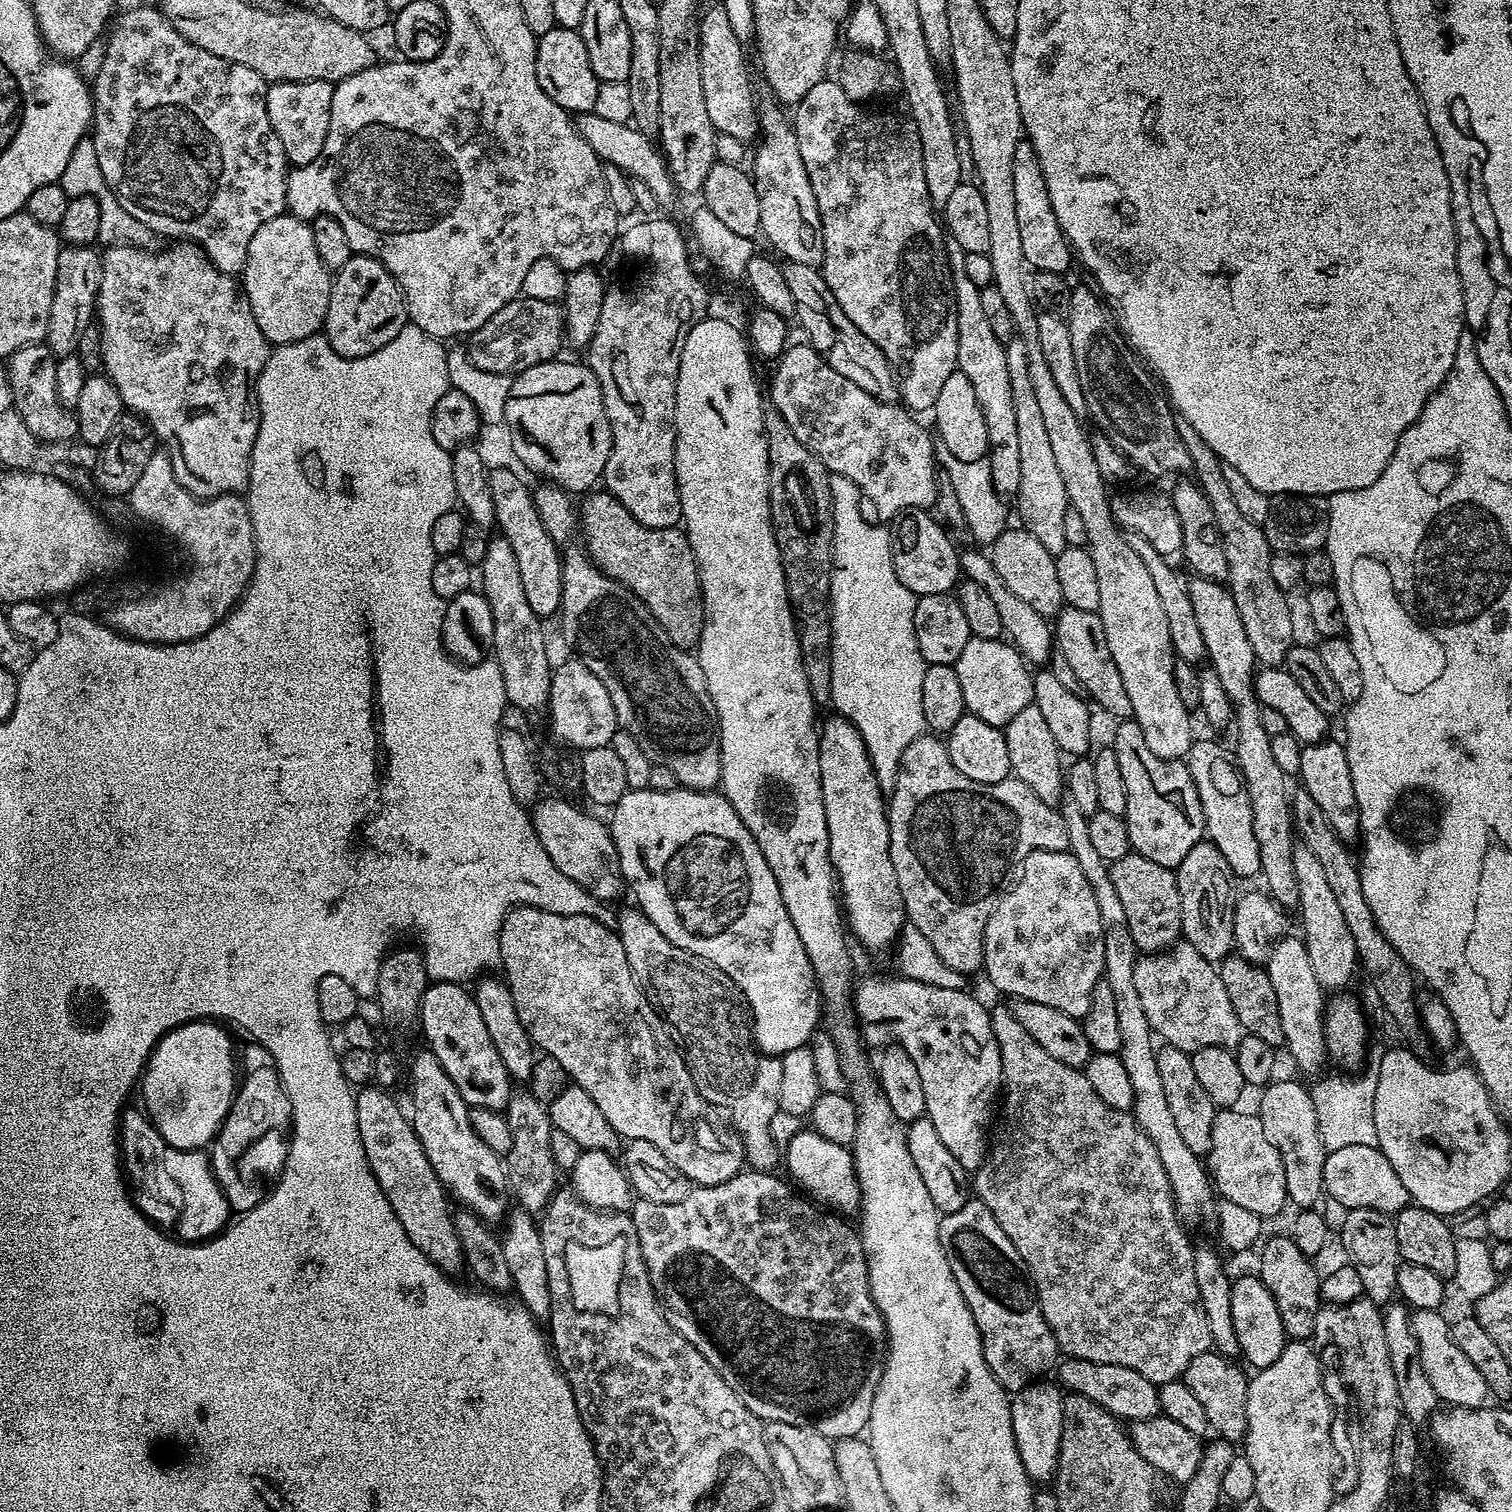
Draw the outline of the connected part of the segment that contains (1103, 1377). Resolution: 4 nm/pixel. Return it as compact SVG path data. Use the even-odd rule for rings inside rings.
M1064 1358L1059 1361L1059 1368L1059 1383L1069 1393L1077 1392L1090 1398L1090 1402L1098 1402L1098 1406L1121 1421L1149 1420L1151 1416L1161 1415L1157 1385L1152 1384L1150 1378L1142 1378L1138 1370L1130 1370L1130 1366L1110 1366L1102 1362L1086 1362L1082 1358Z

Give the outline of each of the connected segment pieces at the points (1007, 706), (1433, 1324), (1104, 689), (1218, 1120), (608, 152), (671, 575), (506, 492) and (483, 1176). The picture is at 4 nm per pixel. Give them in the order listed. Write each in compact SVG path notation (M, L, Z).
M973 636L966 642L954 667L958 682L962 685L965 709L971 715L982 718L982 722L990 722L990 726L1003 730L1010 718L1014 718L1034 702L1033 673L1015 644L1007 639L991 640Z
M1415 1310L1412 1312L1414 1338L1418 1338L1418 1354L1430 1386L1434 1386L1437 1401L1454 1408L1482 1408L1489 1403L1490 1393L1482 1373L1458 1350L1452 1337L1451 1323L1444 1321L1443 1311Z
M1063 607L1054 617L1054 648L1064 659L1072 676L1088 691L1087 699L1097 704L1104 712L1116 716L1117 721L1129 719L1132 715L1130 698L1126 695L1126 686L1122 683L1122 674L1110 658L1110 646L1106 646L1106 630L1102 630L1102 618L1099 612Z
M1220 1110L1216 1113L1206 1157L1206 1171L1215 1191L1223 1199L1250 1210L1253 1218L1276 1216L1289 1203L1282 1158L1266 1138L1259 1115L1232 1111L1236 1110Z
M594 111L582 112L574 120L577 130L586 138L590 150L605 165L612 165L632 180L641 180L650 186L654 193L657 205L661 209L668 208L678 197L678 189L668 173L668 162L664 159L659 147L649 137L642 133L631 123L609 122L607 118L598 118Z
M606 490L589 491L583 500L584 505L581 503L578 508L578 532L596 567L629 588L678 647L695 649L704 625L704 595L688 537L679 527L642 526L642 522L635 520L630 510Z
M493 467L488 474L490 482L490 494L494 498L494 514L496 515L496 528L499 535L510 542L511 549L514 550L514 558L518 561L518 571L522 573L522 587L526 589L526 599L530 601L530 610L541 618L547 618L561 611L562 602L562 560L560 558L560 549L557 548L554 538L542 526L542 518L532 501L532 488L524 485L514 473L508 468Z
M423 1050L412 1060L412 1129L422 1142L434 1174L443 1182L445 1189L456 1196L465 1208L471 1208L489 1222L503 1221L509 1211L510 1189L505 1161L483 1142L470 1122L470 1106L458 1094L458 1086L450 1082L450 1074L442 1070L442 1062L430 1050Z

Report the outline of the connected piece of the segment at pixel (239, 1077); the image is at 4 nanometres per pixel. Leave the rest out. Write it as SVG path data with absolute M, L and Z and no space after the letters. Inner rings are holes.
M262 1042L262 1046L254 1052L246 1052L244 1058L233 1058L236 1066L232 1078L233 1087L231 1091L232 1108L226 1114L224 1121L219 1126L217 1133L212 1138L212 1149L210 1158L210 1174L217 1178L231 1177L234 1158L238 1158L240 1150L256 1136L262 1140L270 1134L274 1134L280 1124L294 1124L296 1122L296 1109L286 1110L294 1101L286 1095L286 1081L284 1081L283 1071L274 1072L272 1070L272 1060L277 1060L276 1055L268 1049L268 1044ZM278 1110L286 1110L280 1114Z

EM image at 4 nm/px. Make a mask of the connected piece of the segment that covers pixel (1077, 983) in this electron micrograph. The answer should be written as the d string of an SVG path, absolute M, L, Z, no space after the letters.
M1038 850L1025 858L1024 863L1018 869L1020 881L1013 883L1001 895L1000 901L994 906L990 914L990 922L986 922L986 934L984 935L984 966L983 975L988 975L988 980L1007 998L1017 1000L1029 1000L1030 1002L1042 1002L1042 1006L1054 1006L1054 1010L1062 1010L1062 1014L1070 1014L1082 1018L1090 1010L1092 991L1094 986L1104 976L1104 927L1098 910L1098 902L1094 902L1094 890L1090 890L1090 882L1086 882L1086 874L1082 874L1082 866L1078 866L1078 858L1074 858L1071 852L1055 852L1054 850Z

